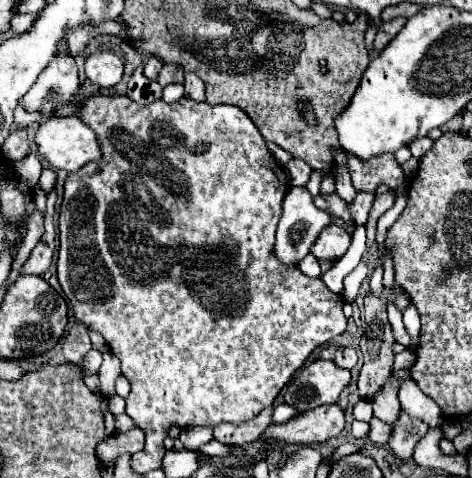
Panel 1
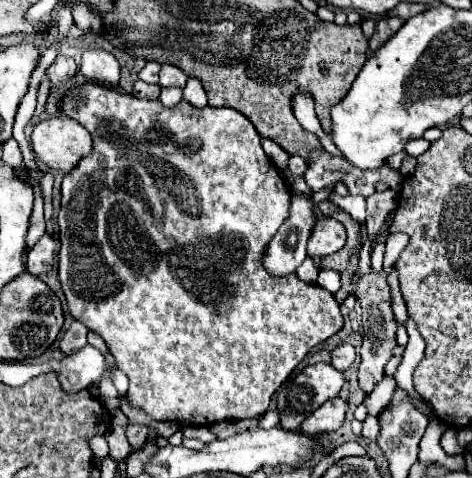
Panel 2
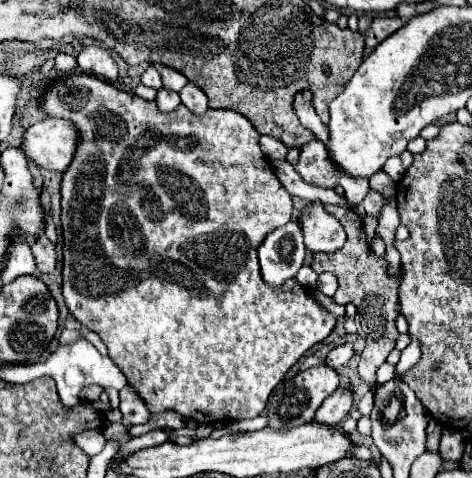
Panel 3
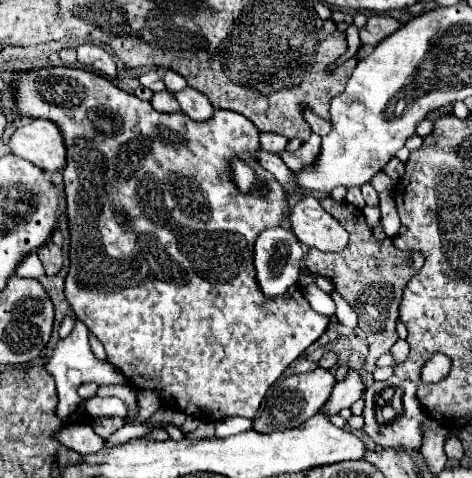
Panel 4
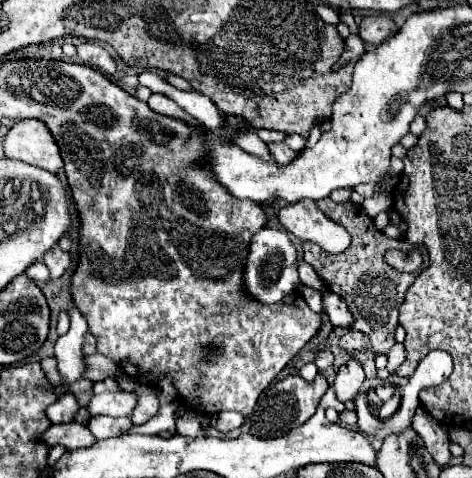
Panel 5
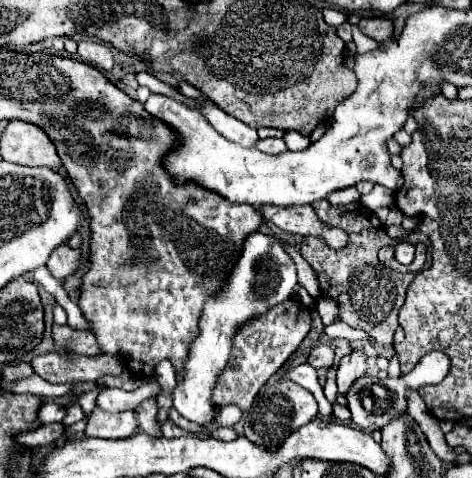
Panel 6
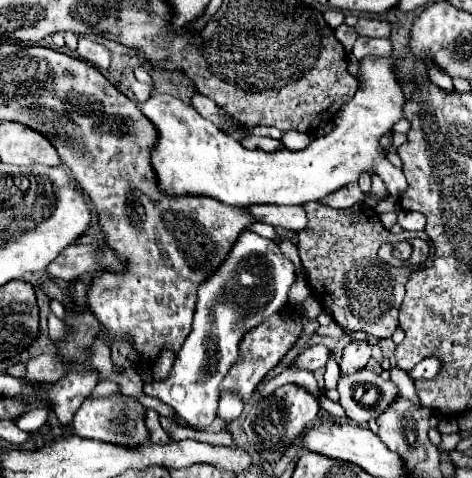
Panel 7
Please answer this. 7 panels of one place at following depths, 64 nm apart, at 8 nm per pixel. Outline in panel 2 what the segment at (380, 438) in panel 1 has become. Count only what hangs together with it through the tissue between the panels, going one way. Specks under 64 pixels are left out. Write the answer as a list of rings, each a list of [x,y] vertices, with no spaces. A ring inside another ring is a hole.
[[[368,416],[368,418],[364,420],[362,436],[364,436],[364,438],[370,438],[372,442],[378,440],[378,436],[380,436],[380,422],[378,422],[376,416]]]

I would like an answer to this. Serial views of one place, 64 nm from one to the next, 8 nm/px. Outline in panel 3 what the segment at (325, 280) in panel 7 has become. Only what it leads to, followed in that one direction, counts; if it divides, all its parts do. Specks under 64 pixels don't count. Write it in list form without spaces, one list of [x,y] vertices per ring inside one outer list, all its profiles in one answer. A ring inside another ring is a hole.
[[[324,204],[324,210],[328,214],[336,216],[342,222],[342,226],[348,232],[348,240],[334,254],[314,256],[310,266],[318,274],[326,272],[326,270],[336,274],[338,290],[332,296],[332,300],[336,304],[352,302],[358,308],[358,314],[360,314],[360,320],[362,320],[362,330],[366,334],[366,348],[364,348],[364,352],[360,356],[358,372],[360,372],[360,378],[368,386],[374,386],[376,384],[378,366],[382,366],[386,362],[388,354],[396,346],[396,338],[398,338],[396,316],[398,316],[398,284],[400,282],[392,280],[388,276],[388,272],[386,272],[386,258],[374,258],[374,254],[366,252],[366,236],[364,236],[364,228],[362,228],[360,216],[356,216],[352,210],[346,210],[346,208],[340,208],[340,206],[332,206],[332,204]]]

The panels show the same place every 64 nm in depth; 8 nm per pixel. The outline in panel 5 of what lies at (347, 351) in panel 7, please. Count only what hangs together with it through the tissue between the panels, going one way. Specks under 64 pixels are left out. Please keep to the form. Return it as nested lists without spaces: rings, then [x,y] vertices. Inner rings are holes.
[[[350,360],[346,366],[340,368],[336,380],[332,382],[334,390],[336,390],[336,398],[346,404],[350,400],[354,400],[360,394],[360,388],[364,384],[364,370],[360,366],[360,362]]]

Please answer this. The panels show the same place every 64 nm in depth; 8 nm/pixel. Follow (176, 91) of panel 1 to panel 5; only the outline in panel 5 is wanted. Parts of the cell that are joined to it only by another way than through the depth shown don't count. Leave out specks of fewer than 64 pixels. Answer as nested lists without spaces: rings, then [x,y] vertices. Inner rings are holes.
[[[152,94],[150,96],[150,100],[148,100],[148,106],[154,110],[154,112],[158,112],[158,114],[164,114],[164,116],[172,116],[172,118],[184,118],[184,122],[188,122],[188,124],[194,124],[194,126],[198,126],[198,122],[196,120],[192,120],[174,100],[170,100],[168,96],[164,96],[164,94]]]

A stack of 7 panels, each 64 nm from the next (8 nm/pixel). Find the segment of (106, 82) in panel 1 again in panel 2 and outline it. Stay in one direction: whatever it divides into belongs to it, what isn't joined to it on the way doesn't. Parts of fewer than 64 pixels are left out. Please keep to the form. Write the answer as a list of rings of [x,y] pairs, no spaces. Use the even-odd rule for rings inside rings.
[[[86,50],[82,54],[80,72],[92,82],[112,88],[120,80],[120,62],[106,50]]]

